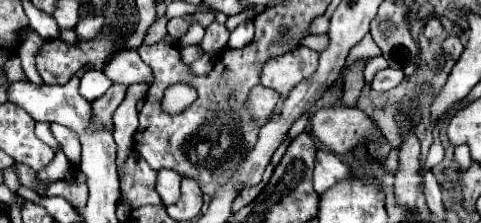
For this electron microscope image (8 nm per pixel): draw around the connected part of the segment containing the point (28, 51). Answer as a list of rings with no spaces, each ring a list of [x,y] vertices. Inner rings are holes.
[[[28,28],[26,30],[26,38],[24,38],[24,42],[22,42],[20,50],[18,50],[18,56],[20,56],[20,62],[22,62],[22,70],[28,76],[28,80],[32,80],[32,82],[42,82],[40,74],[36,72],[36,56],[42,50],[44,44],[46,44],[44,38],[40,38],[32,28]]]

